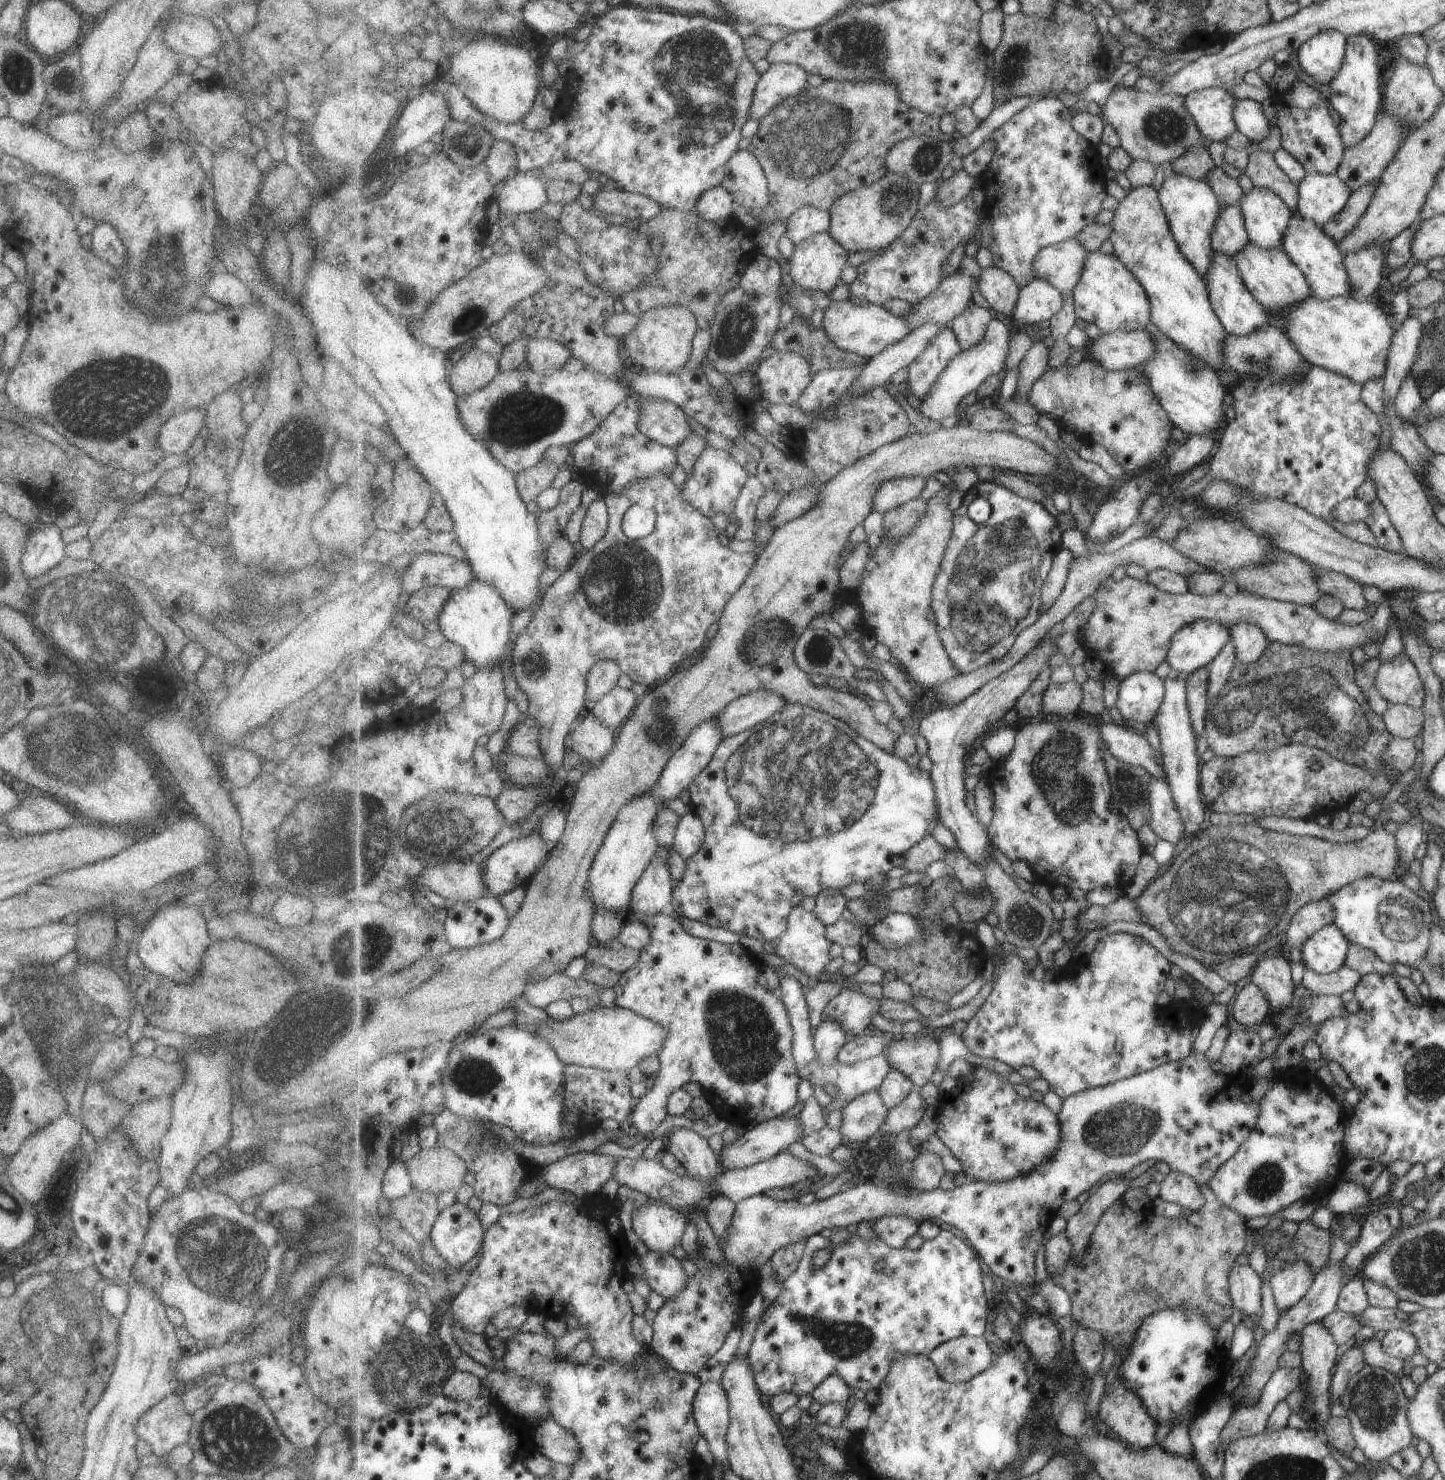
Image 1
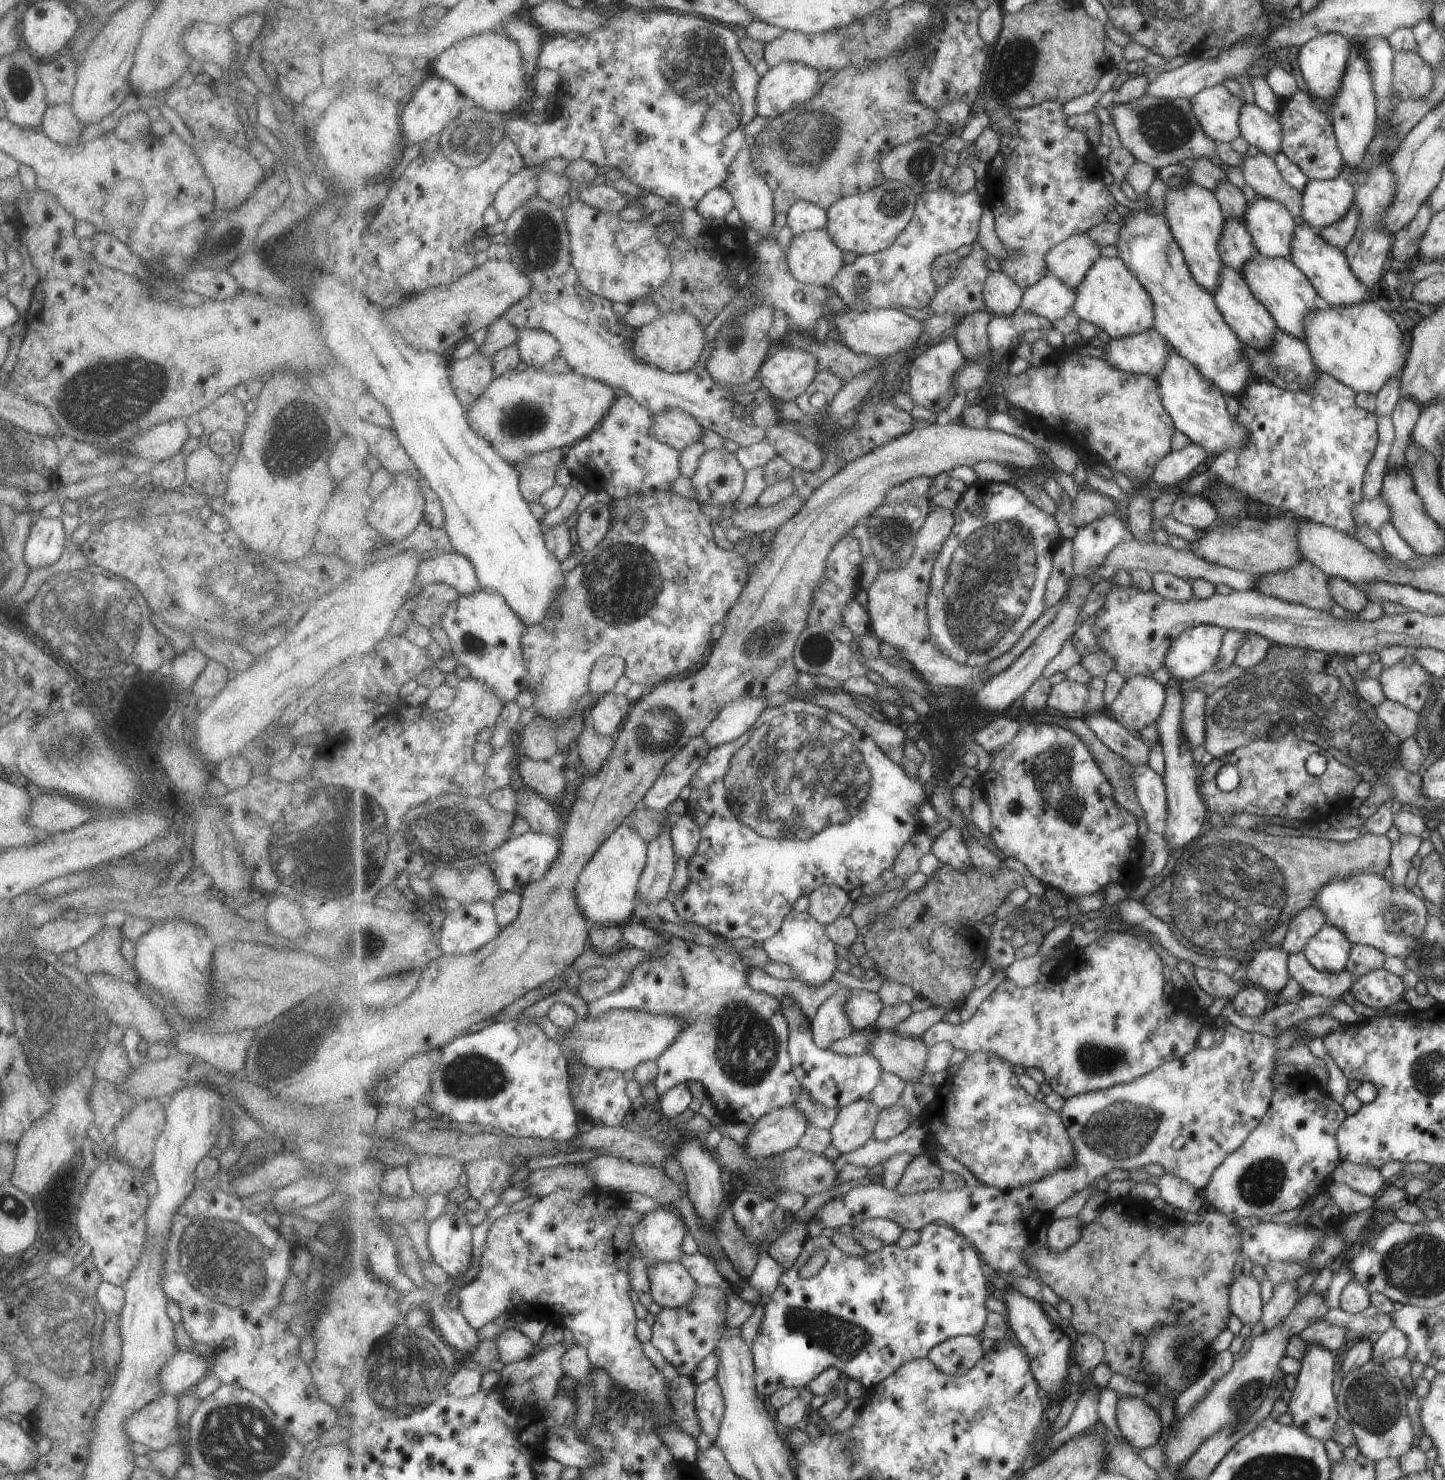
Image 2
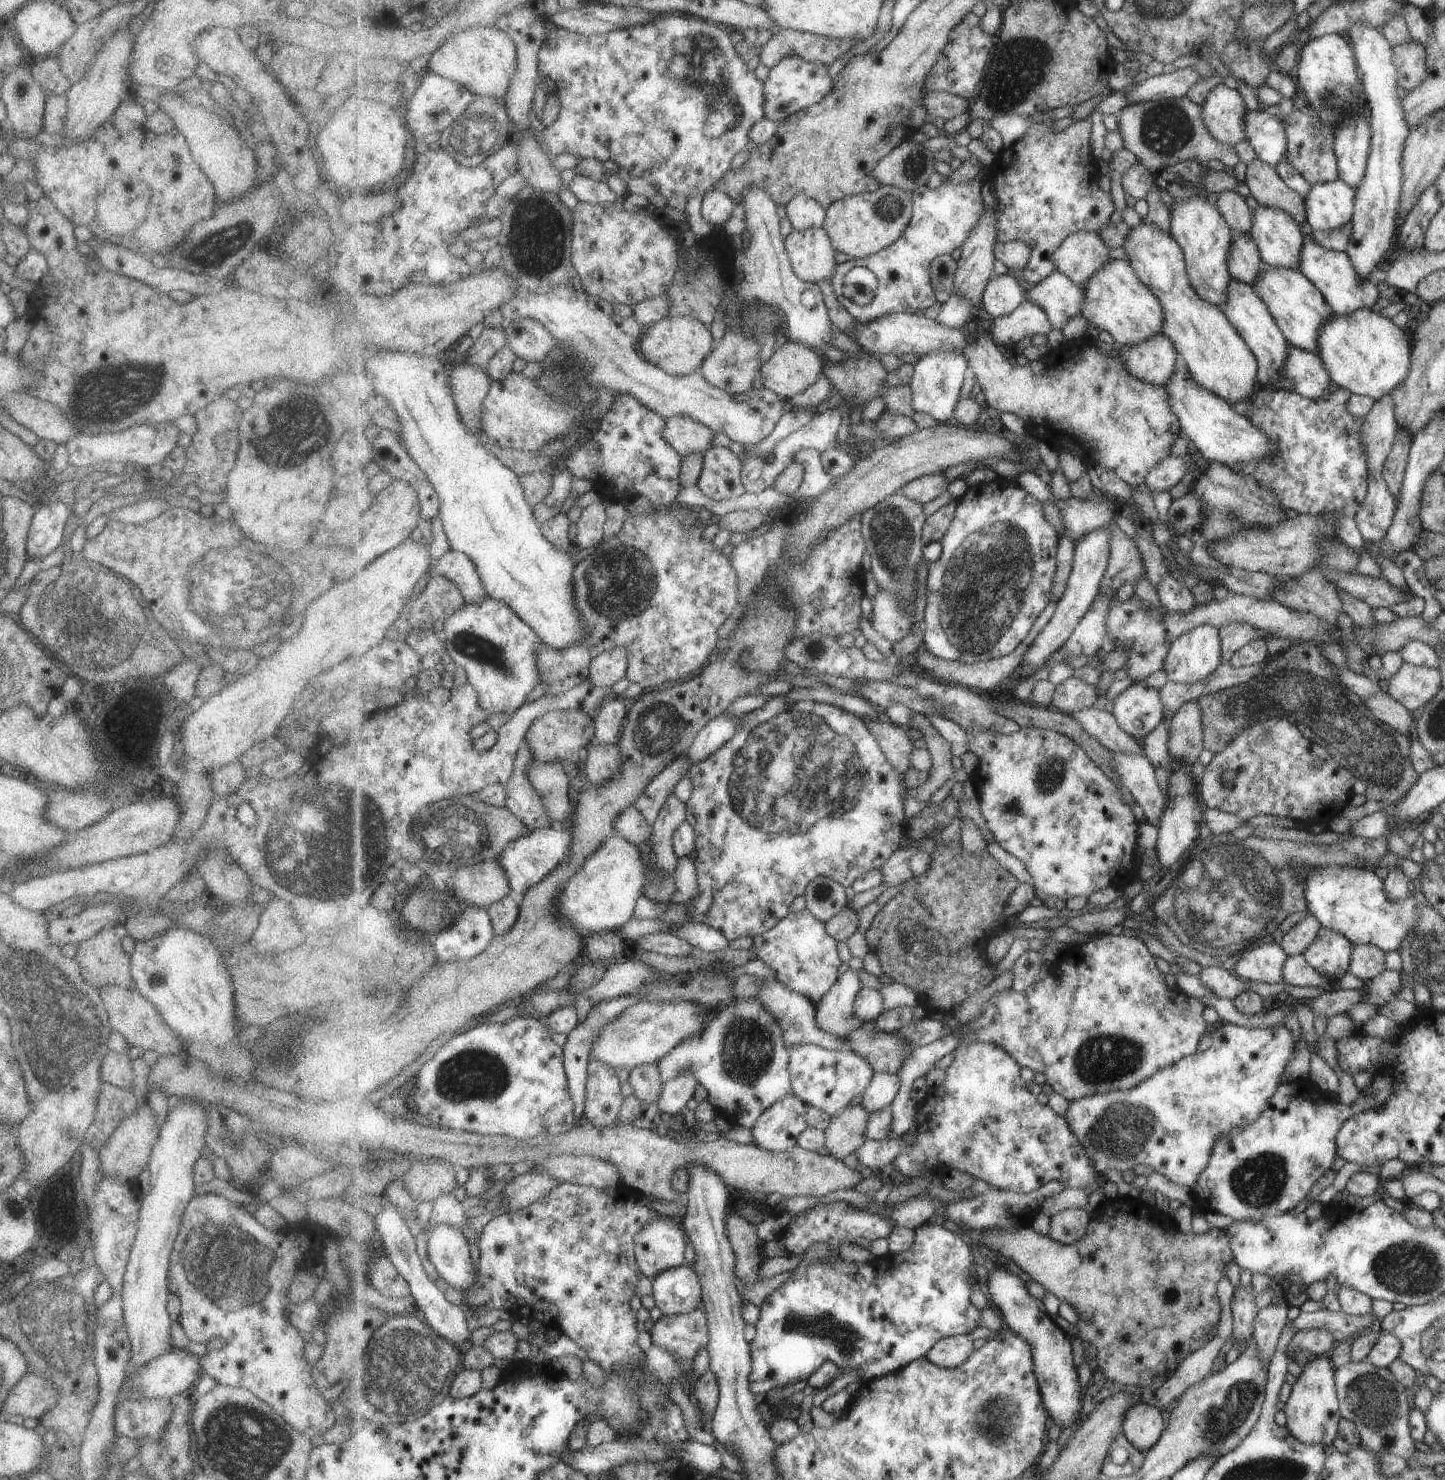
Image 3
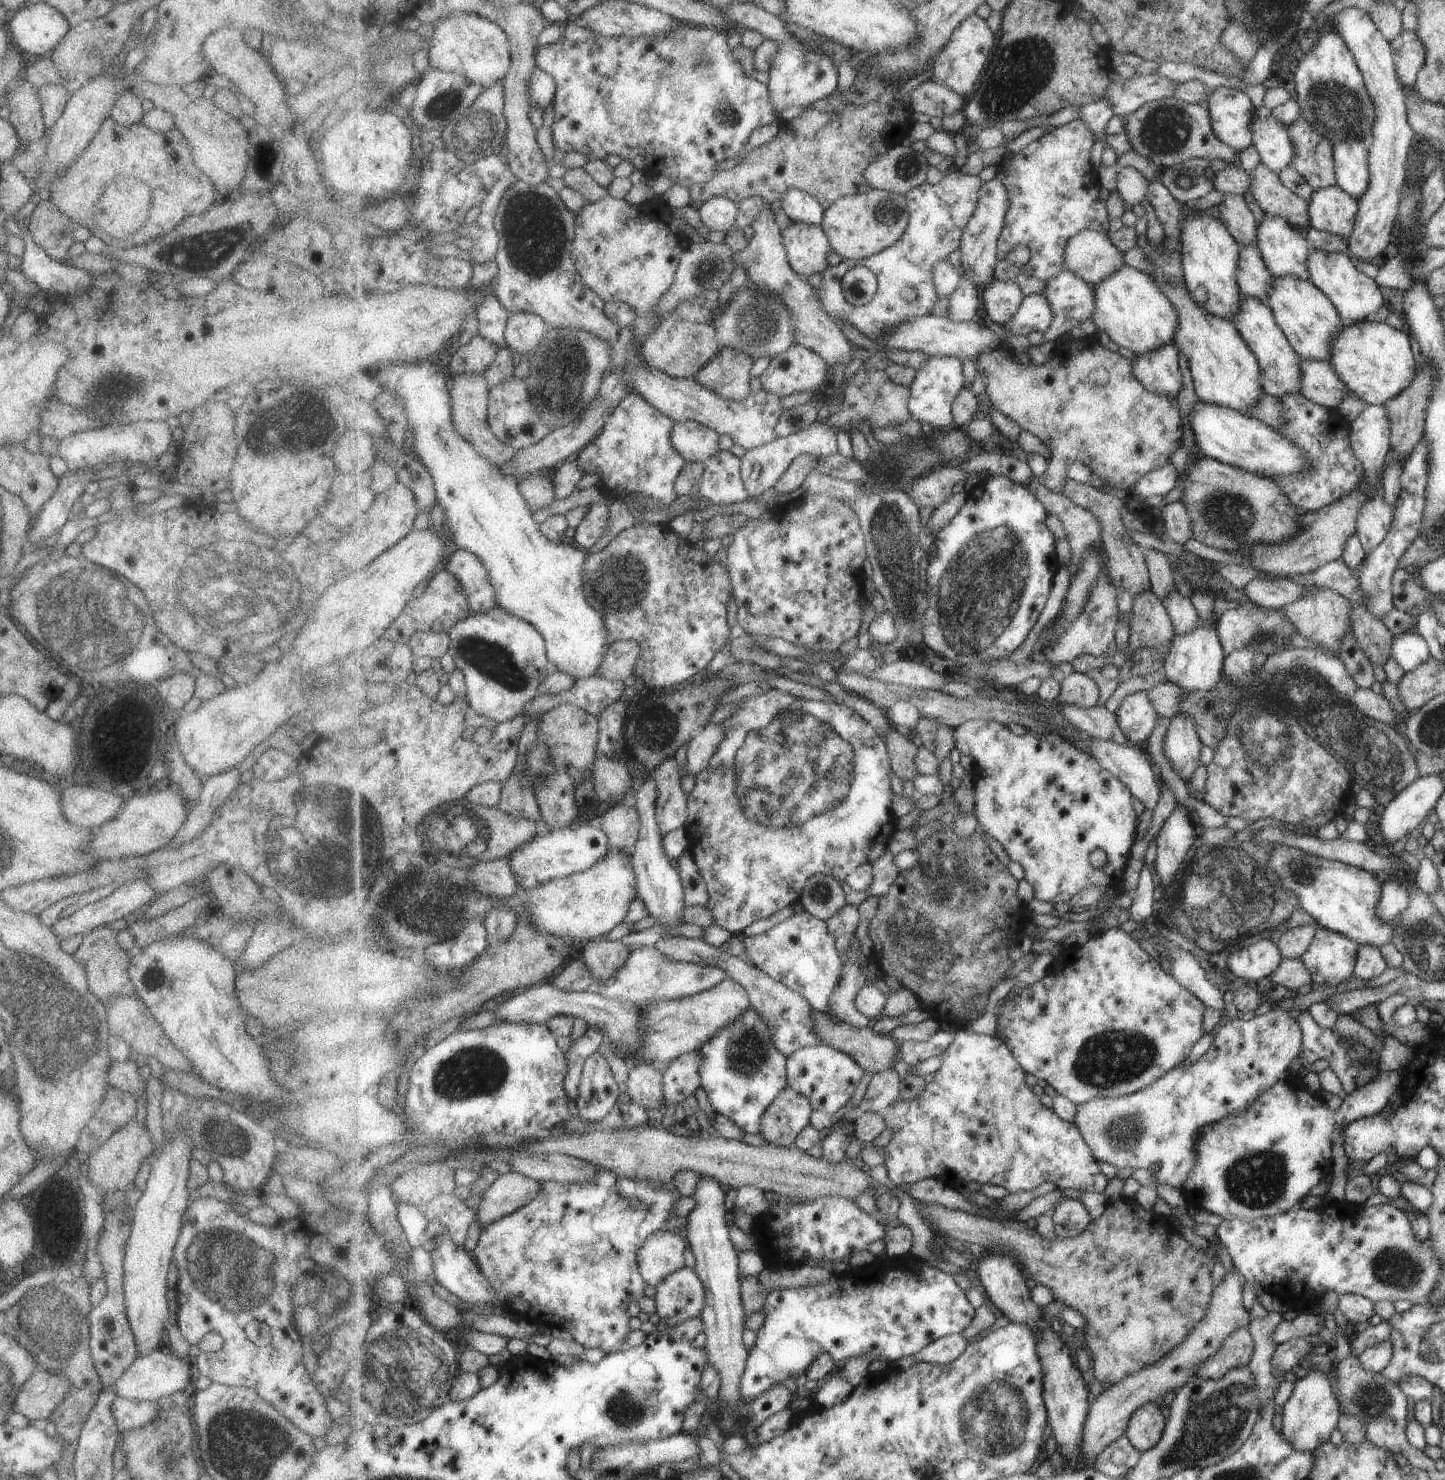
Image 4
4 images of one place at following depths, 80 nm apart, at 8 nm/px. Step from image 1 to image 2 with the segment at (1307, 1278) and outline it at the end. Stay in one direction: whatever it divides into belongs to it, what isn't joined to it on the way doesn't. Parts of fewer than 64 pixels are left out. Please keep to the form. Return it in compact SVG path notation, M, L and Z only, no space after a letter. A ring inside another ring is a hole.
M1299 1280L1282 1282L1274 1286L1270 1300L1263 1305L1263 1313L1260 1321L1265 1330L1274 1328L1291 1310L1301 1298L1297 1289Z

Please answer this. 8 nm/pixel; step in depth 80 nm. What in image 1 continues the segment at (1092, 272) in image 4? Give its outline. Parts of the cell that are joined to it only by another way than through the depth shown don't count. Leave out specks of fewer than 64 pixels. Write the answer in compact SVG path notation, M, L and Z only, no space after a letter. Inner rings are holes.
M1078 238L1043 248L1034 261L1038 278L1069 293L1082 280L1088 257L1092 254Z

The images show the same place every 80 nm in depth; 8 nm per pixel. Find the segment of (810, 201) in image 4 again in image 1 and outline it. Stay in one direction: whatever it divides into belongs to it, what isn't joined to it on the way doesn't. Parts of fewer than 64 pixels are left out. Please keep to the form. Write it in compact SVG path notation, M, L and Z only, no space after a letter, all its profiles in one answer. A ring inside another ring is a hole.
M806 205L787 222L787 233L799 245L811 236L830 231L832 223L831 211Z

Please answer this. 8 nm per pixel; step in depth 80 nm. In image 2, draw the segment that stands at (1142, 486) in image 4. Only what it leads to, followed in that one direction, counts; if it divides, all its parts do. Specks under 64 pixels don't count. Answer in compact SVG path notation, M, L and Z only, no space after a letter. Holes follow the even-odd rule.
M1192 441L1180 450L1171 450L1158 463L1150 488L1166 489L1167 486L1178 484L1184 478L1189 478L1194 474L1196 466L1200 466L1208 455L1199 444Z

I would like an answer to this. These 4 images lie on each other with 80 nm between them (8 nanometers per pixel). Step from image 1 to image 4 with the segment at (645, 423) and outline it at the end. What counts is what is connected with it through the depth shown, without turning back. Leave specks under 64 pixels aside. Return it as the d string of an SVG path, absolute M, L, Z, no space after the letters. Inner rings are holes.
M697 421L678 423L672 434L672 442L687 462L705 462L714 458L720 449L720 434Z

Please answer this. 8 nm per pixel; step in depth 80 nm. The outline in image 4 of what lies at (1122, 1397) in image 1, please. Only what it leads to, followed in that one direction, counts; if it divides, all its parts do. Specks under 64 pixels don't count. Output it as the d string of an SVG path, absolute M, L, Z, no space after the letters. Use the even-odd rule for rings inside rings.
M1148 1403L1134 1413L1127 1435L1138 1450L1149 1451L1160 1442L1165 1432L1165 1424L1160 1406Z

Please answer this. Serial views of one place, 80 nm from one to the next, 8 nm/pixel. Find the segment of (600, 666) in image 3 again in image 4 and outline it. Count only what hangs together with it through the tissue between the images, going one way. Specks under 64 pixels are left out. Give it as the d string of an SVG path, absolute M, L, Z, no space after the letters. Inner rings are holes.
M620 640L613 644L598 674L608 680L628 680L636 673L638 660L642 654L644 648L638 640Z

